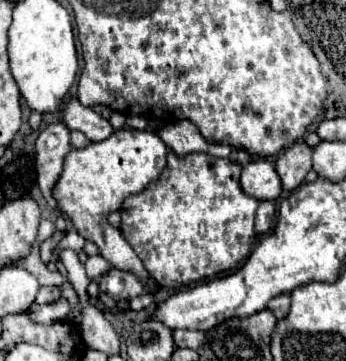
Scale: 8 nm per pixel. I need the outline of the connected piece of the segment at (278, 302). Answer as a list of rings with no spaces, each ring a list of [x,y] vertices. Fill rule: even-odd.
[[[282,293],[282,295],[276,295],[274,299],[270,299],[268,303],[268,309],[276,315],[276,319],[282,319],[288,311],[290,311],[290,295],[288,293]]]

